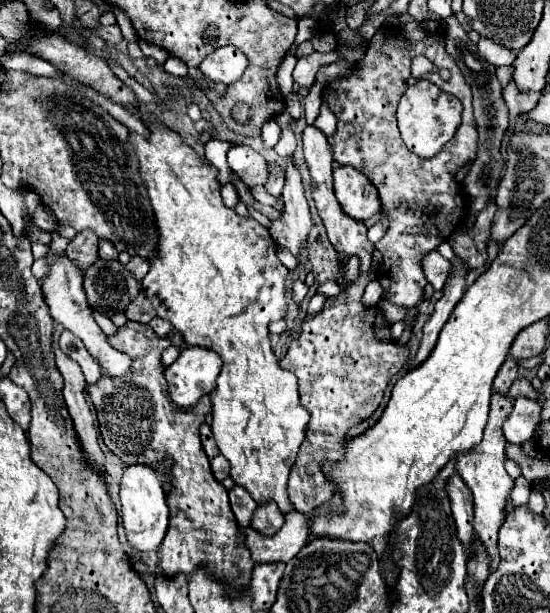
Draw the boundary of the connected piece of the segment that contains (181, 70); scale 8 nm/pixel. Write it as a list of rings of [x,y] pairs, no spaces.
[[[169,56],[165,60],[163,68],[165,68],[165,72],[169,72],[173,76],[187,76],[187,66],[179,58],[175,58],[175,56]]]

